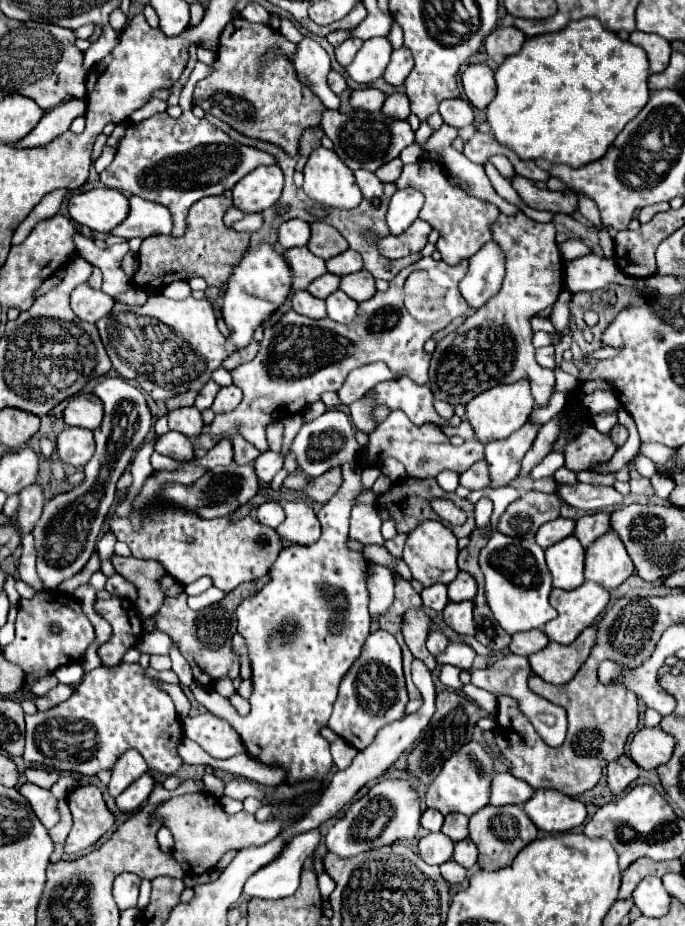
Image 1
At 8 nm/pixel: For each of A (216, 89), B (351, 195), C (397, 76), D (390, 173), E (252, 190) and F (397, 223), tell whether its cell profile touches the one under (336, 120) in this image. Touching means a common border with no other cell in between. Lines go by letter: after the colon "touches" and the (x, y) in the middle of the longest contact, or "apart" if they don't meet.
A: touches (320, 118)
B: touches (343, 161)
C: apart
D: touches (385, 162)
E: apart
F: apart

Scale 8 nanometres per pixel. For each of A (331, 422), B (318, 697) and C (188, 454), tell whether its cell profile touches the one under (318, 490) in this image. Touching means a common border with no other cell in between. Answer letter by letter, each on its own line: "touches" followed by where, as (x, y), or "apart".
A: touches (325, 472)
B: touches (336, 491)
C: apart

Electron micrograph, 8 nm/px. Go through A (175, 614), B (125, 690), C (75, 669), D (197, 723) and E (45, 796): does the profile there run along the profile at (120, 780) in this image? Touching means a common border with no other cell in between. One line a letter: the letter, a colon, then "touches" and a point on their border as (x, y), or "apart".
A: apart
B: touches (138, 752)
C: apart
D: apart
E: apart

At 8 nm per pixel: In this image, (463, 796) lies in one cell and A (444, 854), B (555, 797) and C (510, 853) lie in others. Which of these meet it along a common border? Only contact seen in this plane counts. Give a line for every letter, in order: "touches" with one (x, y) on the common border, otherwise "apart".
A: apart
B: apart
C: touches (479, 810)

